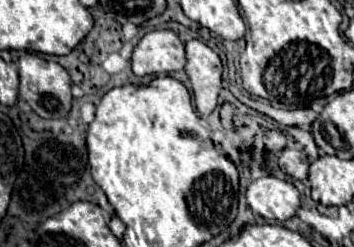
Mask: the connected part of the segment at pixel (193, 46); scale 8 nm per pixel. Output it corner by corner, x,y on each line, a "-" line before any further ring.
200,40
186,42
186,74
192,84
196,108
208,116
216,108
216,98
222,82
222,62
214,50

